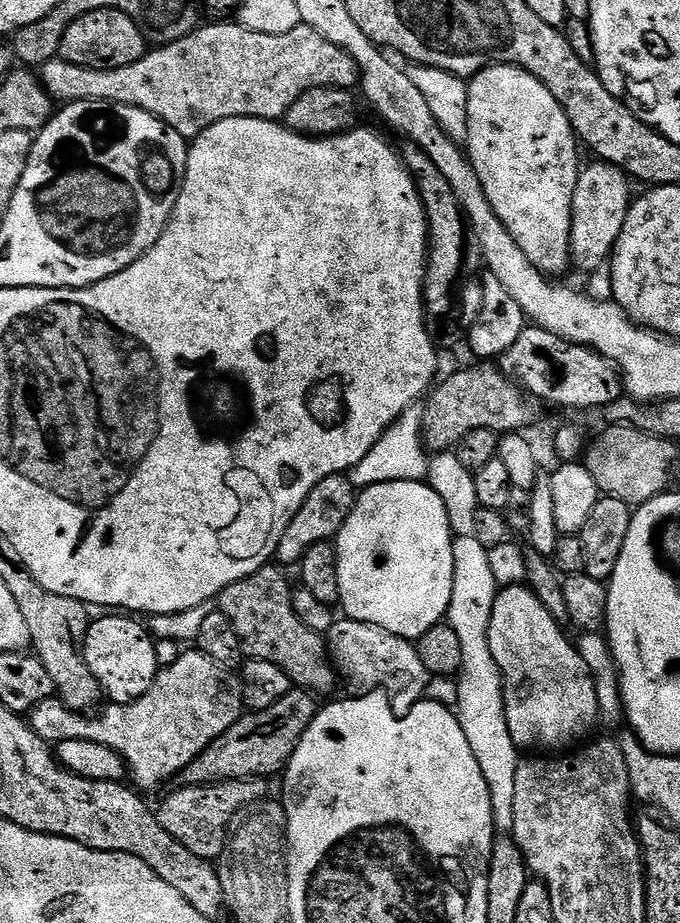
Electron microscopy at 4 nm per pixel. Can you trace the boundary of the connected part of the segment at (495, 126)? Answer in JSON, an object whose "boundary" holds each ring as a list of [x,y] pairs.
{"boundary":[[[495,64],[492,68],[483,68],[478,75],[471,77],[468,84],[468,135],[466,137],[466,155],[474,166],[494,206],[494,214],[506,226],[514,238],[518,250],[545,277],[556,278],[559,272],[570,268],[570,226],[572,225],[572,203],[574,186],[580,177],[582,161],[576,133],[573,132],[558,98],[521,68],[513,64]]]}

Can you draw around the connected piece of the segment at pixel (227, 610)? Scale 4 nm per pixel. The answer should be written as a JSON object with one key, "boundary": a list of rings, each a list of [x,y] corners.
{"boundary":[[[280,566],[272,567],[259,568],[254,574],[226,586],[226,590],[222,590],[218,597],[218,611],[226,614],[226,618],[240,643],[241,653],[247,659],[261,660],[273,669],[281,668],[289,676],[287,679],[297,688],[303,688],[313,694],[332,692],[335,690],[336,684],[338,688],[338,677],[328,658],[328,645],[325,637],[321,633],[309,630],[307,626],[302,626],[298,614],[294,614],[294,606],[292,605],[294,588],[293,585],[288,585],[288,580],[284,577],[285,569]]]}

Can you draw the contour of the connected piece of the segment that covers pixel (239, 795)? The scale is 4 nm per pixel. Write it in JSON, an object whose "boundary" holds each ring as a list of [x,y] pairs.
{"boundary":[[[235,780],[225,784],[193,788],[180,786],[177,787],[177,792],[170,793],[161,802],[156,817],[162,830],[166,830],[166,834],[182,842],[182,846],[186,846],[190,854],[198,854],[198,858],[216,862],[228,843],[228,827],[234,814],[238,814],[238,810],[254,803],[255,800],[265,799],[264,786],[264,780]]]}

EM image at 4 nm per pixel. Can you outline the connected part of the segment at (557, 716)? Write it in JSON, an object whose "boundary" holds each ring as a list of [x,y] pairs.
{"boundary":[[[520,584],[497,591],[488,631],[490,654],[494,654],[504,680],[506,726],[517,749],[564,750],[583,741],[596,724],[600,712],[596,684],[587,662],[568,641],[565,629],[554,622],[550,610],[538,602],[532,589]]]}

